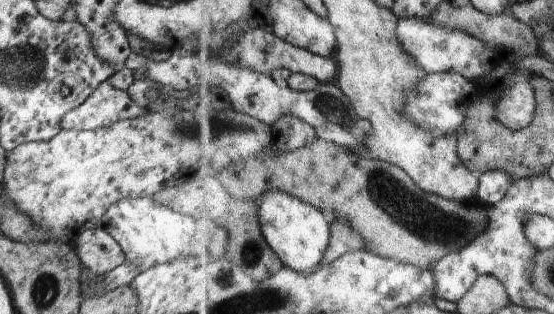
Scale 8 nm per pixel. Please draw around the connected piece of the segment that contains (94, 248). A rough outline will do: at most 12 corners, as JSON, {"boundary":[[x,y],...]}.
{"boundary":[[100,226],[81,231],[72,248],[97,277],[126,261]]}

